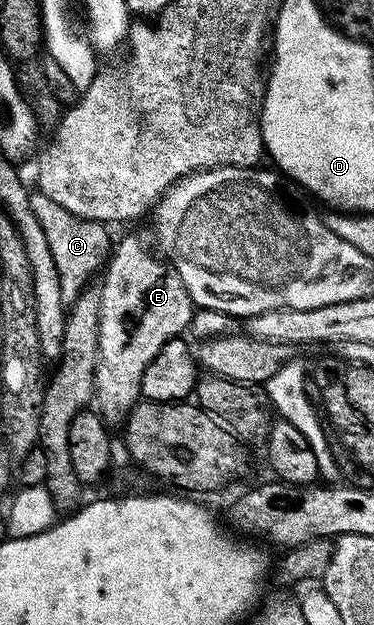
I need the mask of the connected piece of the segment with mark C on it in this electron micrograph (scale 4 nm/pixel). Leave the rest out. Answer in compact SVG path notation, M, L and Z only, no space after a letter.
M35 191L32 192L30 196L33 213L37 217L37 222L41 223L41 230L45 233L46 239L48 239L49 249L53 255L53 262L56 263L57 271L60 273L61 295L63 296L64 302L75 302L76 299L79 298L79 294L88 288L90 281L87 280L89 280L95 272L95 276L100 272L101 266L108 256L109 245L107 249L107 233L103 230L106 228L97 221L77 219L68 209L62 209L53 199L49 199L43 193Z

